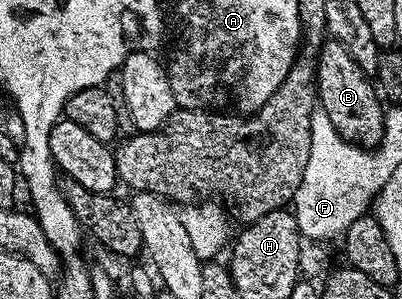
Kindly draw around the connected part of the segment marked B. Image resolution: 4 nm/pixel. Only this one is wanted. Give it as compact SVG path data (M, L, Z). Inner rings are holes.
M327 40L318 53L317 101L324 105L336 131L346 141L365 149L372 149L381 142L384 135L385 112L384 101L376 88L375 82L348 55L348 47Z

